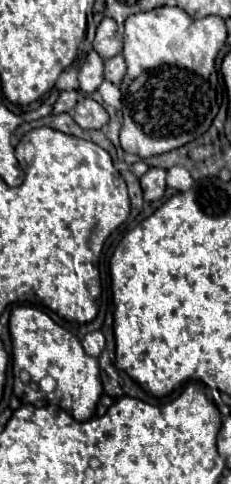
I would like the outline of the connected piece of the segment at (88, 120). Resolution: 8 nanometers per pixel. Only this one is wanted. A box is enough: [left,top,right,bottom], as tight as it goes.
[74,96,108,130]

